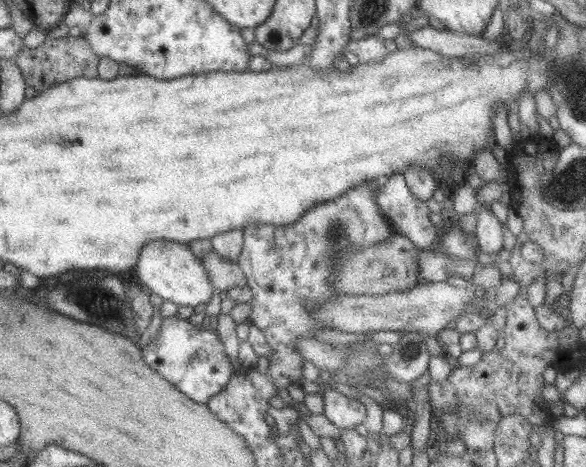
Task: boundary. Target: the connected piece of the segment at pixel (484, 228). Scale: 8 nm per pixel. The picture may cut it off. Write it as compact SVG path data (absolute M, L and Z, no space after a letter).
M478 200L473 212L477 217L475 235L480 251L485 254L492 254L492 252L501 250L503 244L503 226L497 221L497 217L491 213L489 207L480 204Z

